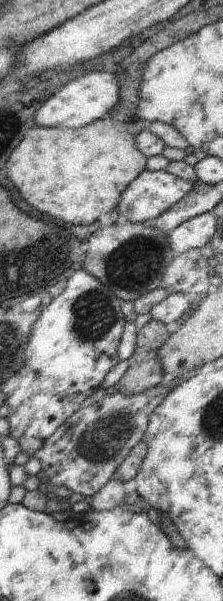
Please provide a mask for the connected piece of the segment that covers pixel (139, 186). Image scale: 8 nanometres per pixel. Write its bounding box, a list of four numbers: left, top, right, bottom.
[116,170,193,223]

